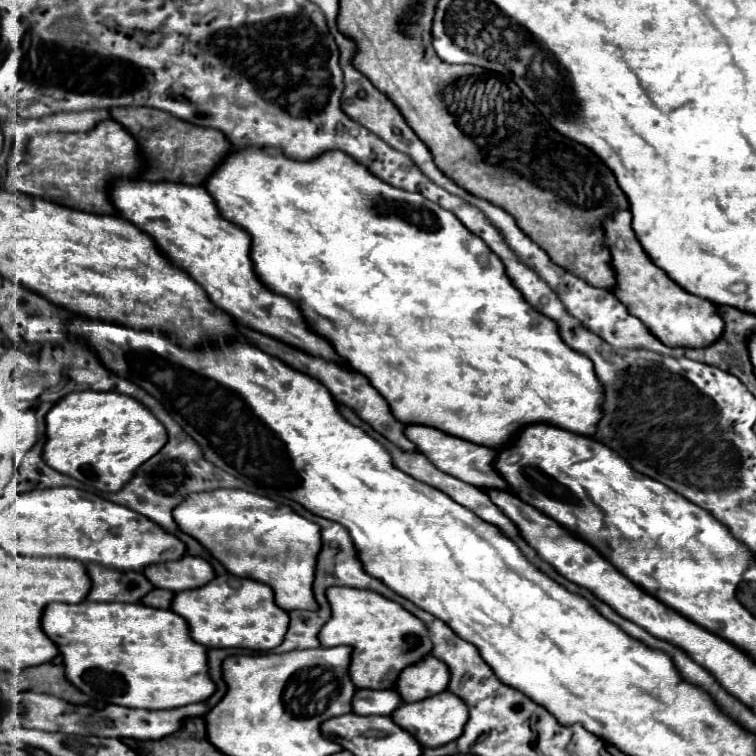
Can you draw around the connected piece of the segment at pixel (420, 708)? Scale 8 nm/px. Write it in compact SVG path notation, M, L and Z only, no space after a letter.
M446 690L442 694L436 694L432 698L426 698L426 700L414 702L414 704L402 704L400 710L396 710L396 714L392 714L392 720L398 726L402 726L404 730L408 730L422 746L436 748L436 746L454 742L462 734L462 730L468 722L468 708L456 694Z

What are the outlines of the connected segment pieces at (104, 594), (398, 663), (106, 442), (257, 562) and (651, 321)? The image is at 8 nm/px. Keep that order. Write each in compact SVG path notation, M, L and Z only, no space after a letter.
M96 566L86 568L92 580L92 590L86 600L92 602L140 602L154 588L142 572L132 570L132 574L124 574L108 568L96 572Z
M332 586L326 592L332 606L332 618L320 630L322 646L354 646L350 662L350 678L356 688L388 690L394 688L400 672L432 654L432 640L426 624L404 610L398 602L376 594L374 590L358 590Z
M72 392L66 394L60 402L52 406L46 414L46 444L44 444L44 462L60 470L86 486L92 486L102 492L118 492L136 472L140 464L158 454L168 442L164 424L138 400L118 392Z
M210 490L190 494L174 510L182 532L196 538L230 574L272 586L276 604L284 610L316 610L312 594L316 556L322 548L320 526L286 504L246 490Z
M618 210L608 222L604 222L602 228L606 232L606 242L612 254L612 268L616 270L616 290L612 292L616 298L620 298L632 316L640 318L640 322L644 322L644 326L648 326L648 330L656 334L656 338L666 346L706 348L720 338L724 332L724 320L718 316L716 306L686 292L652 262L634 236L632 216L628 210Z

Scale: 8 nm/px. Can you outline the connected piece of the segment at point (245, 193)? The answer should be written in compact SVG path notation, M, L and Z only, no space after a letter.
M272 146L236 148L236 154L232 154L232 158L224 162L224 166L216 166L216 174L212 174L208 182L204 182L204 188L210 190L222 218L250 234L250 258L254 262L256 276L264 280L264 284L272 292L284 294L300 306L304 318L308 316L310 330L314 330L314 334L320 334L322 338L328 338L336 354L352 364L354 370L362 372L372 382L372 386L380 390L382 398L388 402L390 410L402 424L426 424L494 450L508 446L508 442L512 442L520 428L536 422L554 424L582 436L594 436L596 424L602 418L600 402L604 402L604 390L594 374L592 362L588 362L584 354L576 354L574 350L570 350L560 340L556 322L536 312L524 300L524 296L512 286L510 278L506 276L502 260L492 254L488 244L472 234L452 212L440 208L420 194L404 192L390 186L388 182L382 182L360 162L354 162L348 154L336 150L326 150L324 154L310 160L292 160L284 156L280 148Z

